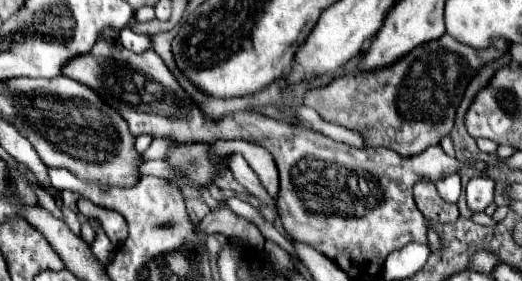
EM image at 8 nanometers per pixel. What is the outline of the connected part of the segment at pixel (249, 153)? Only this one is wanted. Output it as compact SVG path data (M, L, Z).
M254 143L228 145L228 149L232 149L234 153L240 153L248 161L248 165L256 171L256 175L260 177L260 181L266 187L266 191L276 197L276 191L278 191L278 171L276 171L272 155L264 147L254 145Z

